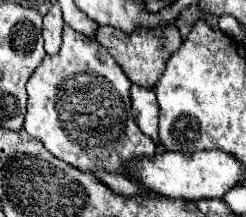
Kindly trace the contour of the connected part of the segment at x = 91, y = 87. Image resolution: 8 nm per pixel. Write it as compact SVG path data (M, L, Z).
M64 25L60 51L46 55L28 79L24 129L42 141L54 157L78 167L78 171L94 175L96 169L104 169L122 175L128 161L154 157L156 149L156 143L134 123L130 87L132 83L102 43L86 39L86 35Z

